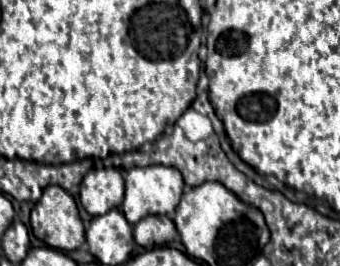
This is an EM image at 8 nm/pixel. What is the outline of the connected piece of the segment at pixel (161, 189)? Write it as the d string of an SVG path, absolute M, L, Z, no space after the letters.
M151 165L151 167L133 167L125 171L125 201L121 205L125 219L135 225L147 215L169 215L175 211L181 193L183 193L183 177L175 167Z

